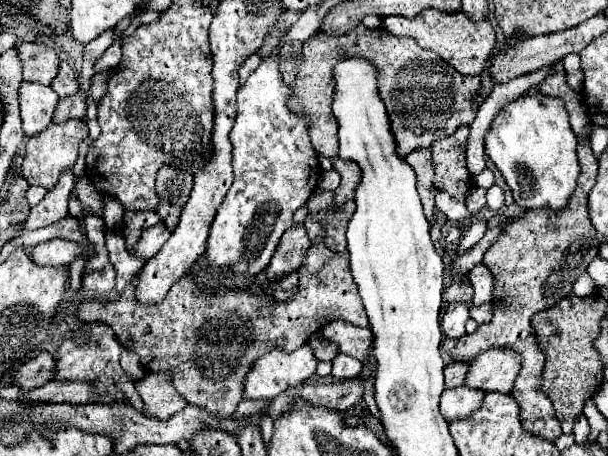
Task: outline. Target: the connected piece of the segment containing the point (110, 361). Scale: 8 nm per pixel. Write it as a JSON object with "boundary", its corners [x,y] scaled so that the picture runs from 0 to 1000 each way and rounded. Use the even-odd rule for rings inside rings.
{"boundary":[[[151,704],[145,708],[148,726],[138,735],[135,761],[128,761],[128,752],[105,748],[99,757],[99,765],[92,770],[89,787],[95,792],[95,831],[122,831],[122,836],[145,836],[145,831],[161,831],[161,827],[178,827],[188,836],[188,844],[196,849],[211,873],[214,886],[230,906],[237,908],[237,884],[222,853],[222,842],[211,822],[204,822],[201,805],[197,805],[197,779],[201,779],[201,757],[194,752],[188,726],[181,713],[168,708],[168,704]]]}

